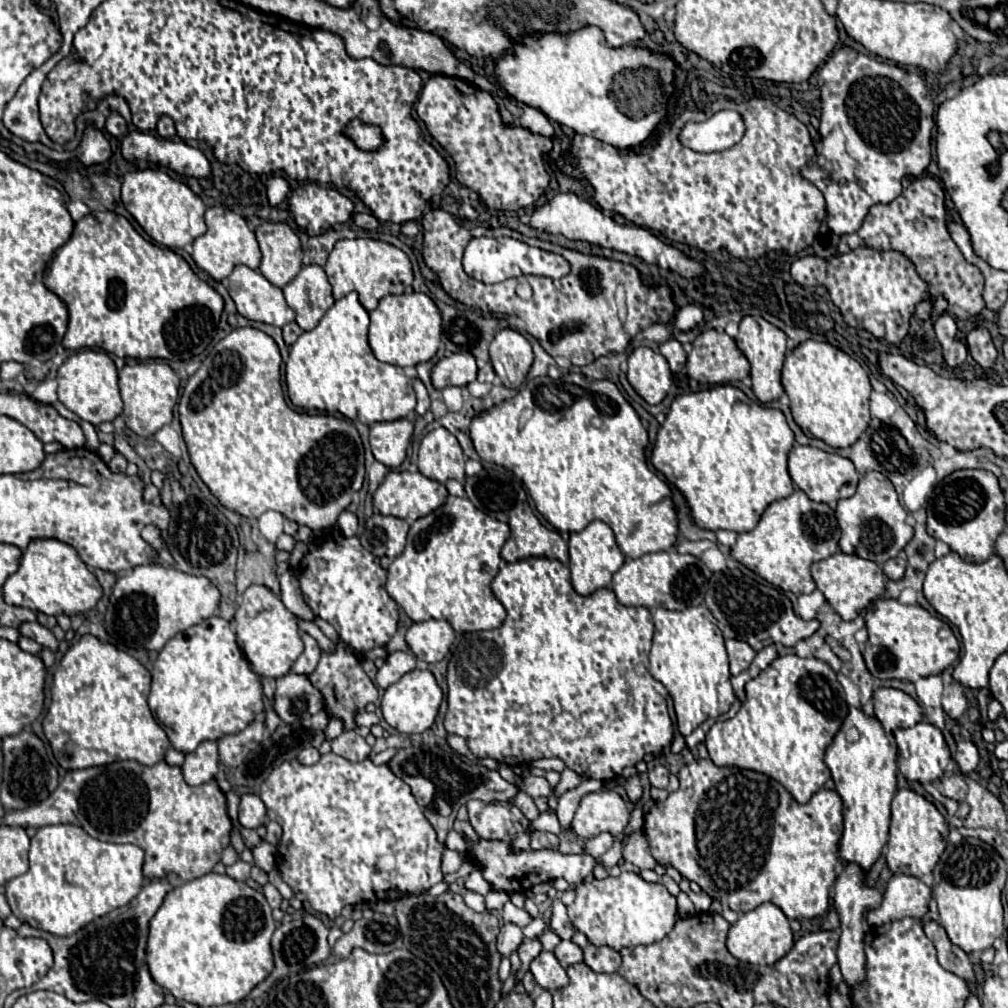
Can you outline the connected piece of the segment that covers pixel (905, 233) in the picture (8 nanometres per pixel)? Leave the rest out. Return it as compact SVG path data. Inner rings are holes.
M933 176L912 180L910 186L888 204L874 204L860 230L840 238L838 252L844 254L860 246L902 252L914 264L918 276L926 282L930 296L944 296L948 300L948 312L960 320L970 320L986 306L982 300L982 274L978 274L978 268L966 262L962 254L958 254L958 246L950 242L950 234L946 230L944 189ZM918 220L922 222L922 228L916 226Z

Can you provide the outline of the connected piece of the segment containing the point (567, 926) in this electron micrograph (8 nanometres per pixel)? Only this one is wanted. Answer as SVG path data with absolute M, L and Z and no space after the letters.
M556 898L552 902L552 922L550 922L550 928L562 938L562 940L570 940L574 936L574 930L572 930L572 922L568 920L568 914L566 914L566 906Z

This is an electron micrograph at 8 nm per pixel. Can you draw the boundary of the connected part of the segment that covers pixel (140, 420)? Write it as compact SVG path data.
M136 362L126 364L120 372L120 394L124 400L122 418L138 436L152 436L156 430L172 422L172 410L178 402L180 378L166 362Z

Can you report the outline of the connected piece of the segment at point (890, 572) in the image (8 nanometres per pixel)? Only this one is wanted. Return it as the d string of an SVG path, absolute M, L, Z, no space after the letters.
M892 558L892 560L888 560L882 568L884 568L884 574L886 574L890 580L900 580L900 578L904 576L906 560L904 560L904 558Z

